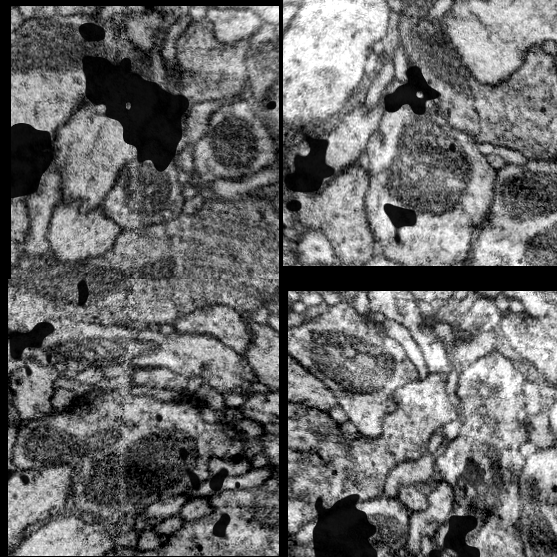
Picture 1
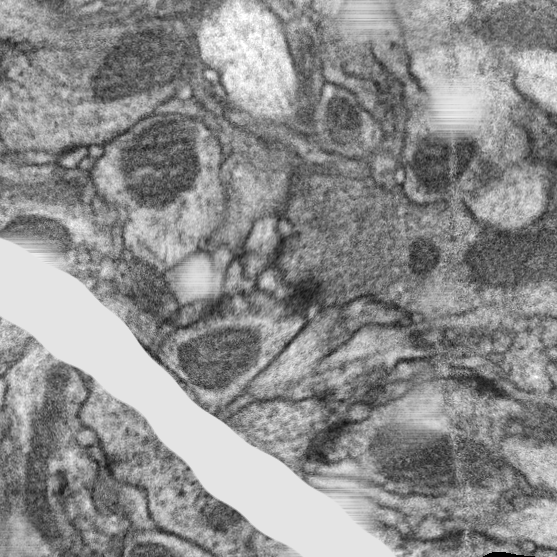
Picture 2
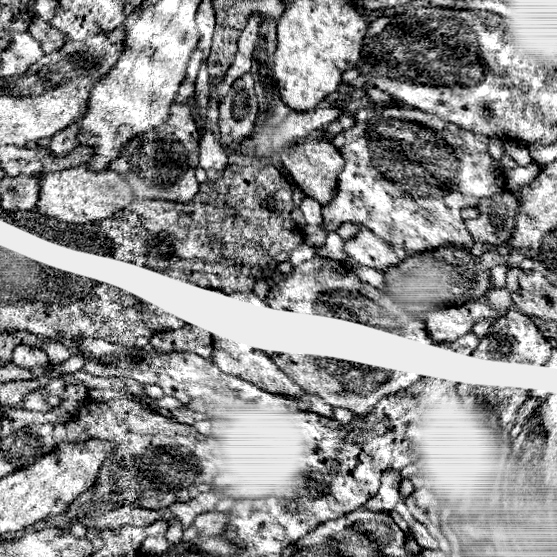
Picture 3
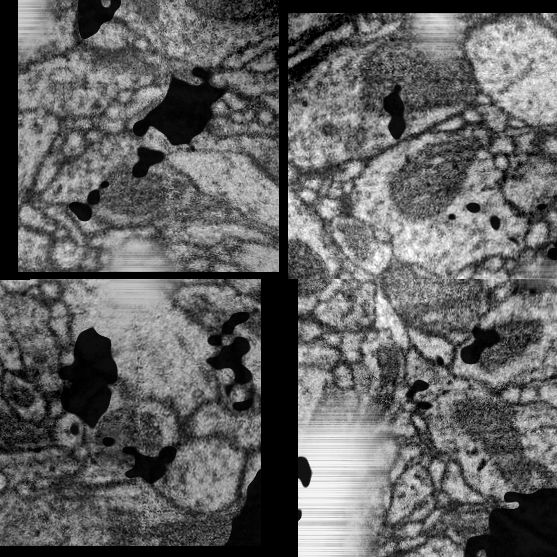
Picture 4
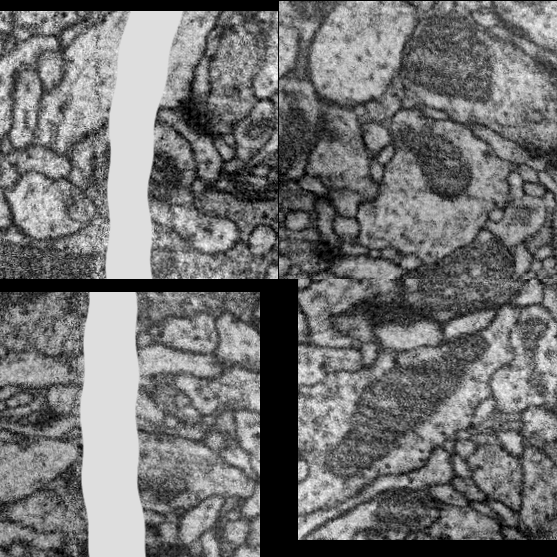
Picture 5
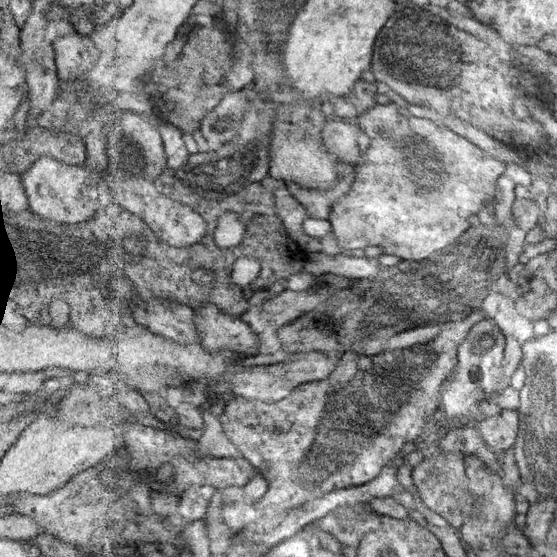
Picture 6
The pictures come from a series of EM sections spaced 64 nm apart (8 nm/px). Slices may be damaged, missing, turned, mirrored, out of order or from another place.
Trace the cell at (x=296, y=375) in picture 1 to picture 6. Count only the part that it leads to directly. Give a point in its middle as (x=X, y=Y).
(x=220, y=332)

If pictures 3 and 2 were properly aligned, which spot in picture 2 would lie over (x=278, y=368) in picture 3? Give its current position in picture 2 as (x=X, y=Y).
(x=279, y=358)

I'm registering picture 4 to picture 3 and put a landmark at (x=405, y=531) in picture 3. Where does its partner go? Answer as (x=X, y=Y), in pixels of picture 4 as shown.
(x=433, y=514)

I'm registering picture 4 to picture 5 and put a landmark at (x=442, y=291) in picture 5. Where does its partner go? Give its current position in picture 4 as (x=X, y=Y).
(x=462, y=316)

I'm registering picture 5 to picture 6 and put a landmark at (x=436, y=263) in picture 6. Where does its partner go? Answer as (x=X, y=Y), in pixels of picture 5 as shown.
(x=454, y=263)

